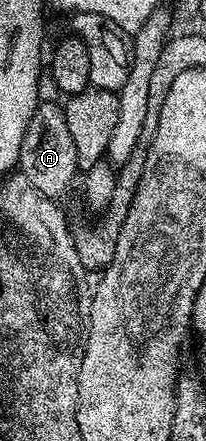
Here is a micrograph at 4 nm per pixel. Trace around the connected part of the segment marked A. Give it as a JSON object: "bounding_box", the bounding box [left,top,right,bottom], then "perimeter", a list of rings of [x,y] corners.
{"bounding_box":[16,101,80,199],"perimeter":[[[43,101],[34,109],[32,120],[24,132],[20,152],[16,163],[17,169],[44,196],[57,199],[70,186],[74,173],[80,170],[76,156],[76,144],[72,144],[72,132],[68,132],[66,111],[61,105]]]}

